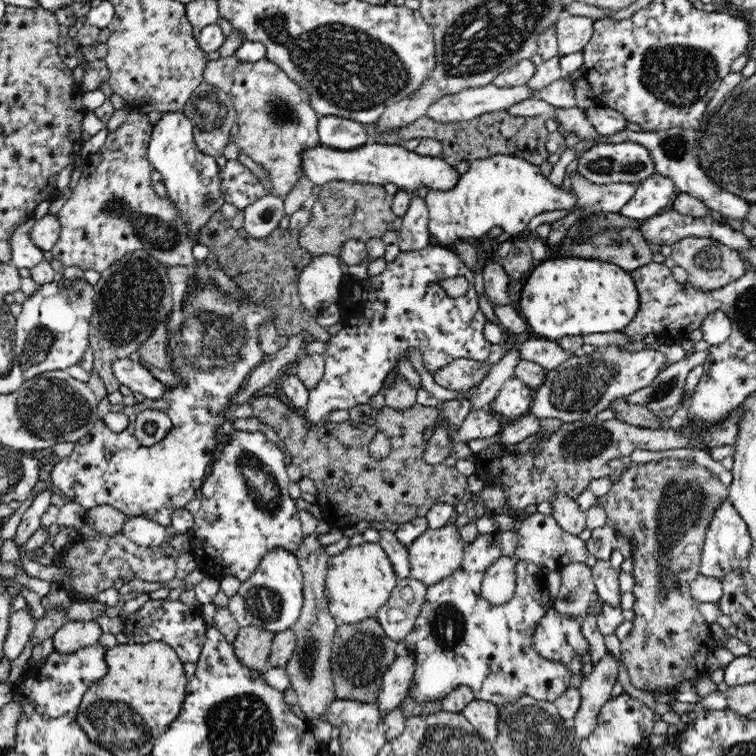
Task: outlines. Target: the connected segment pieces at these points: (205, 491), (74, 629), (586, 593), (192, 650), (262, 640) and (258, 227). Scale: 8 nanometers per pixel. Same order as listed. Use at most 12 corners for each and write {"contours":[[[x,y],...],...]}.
{"contours":[[[232,431],[188,547],[211,579],[250,578],[305,535],[284,452]],[[68,621],[51,637],[53,650],[72,655],[98,643],[96,621]],[[570,562],[552,601],[581,622],[596,593],[590,566]],[[149,599],[122,619],[130,643],[162,641],[196,664],[207,624],[199,606]],[[240,627],[231,643],[250,670],[268,667],[273,635]],[[264,196],[243,209],[243,227],[269,236],[286,215],[282,197]]]}

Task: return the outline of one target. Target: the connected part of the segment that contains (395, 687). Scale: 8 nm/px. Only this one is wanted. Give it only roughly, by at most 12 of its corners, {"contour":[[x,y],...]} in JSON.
{"contour":[[399,648],[377,694],[382,716],[401,706],[416,674],[416,652]]}

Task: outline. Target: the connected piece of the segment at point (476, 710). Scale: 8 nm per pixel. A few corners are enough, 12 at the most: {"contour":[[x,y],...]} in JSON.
{"contour":[[474,699],[461,710],[486,739],[498,734],[498,707]]}

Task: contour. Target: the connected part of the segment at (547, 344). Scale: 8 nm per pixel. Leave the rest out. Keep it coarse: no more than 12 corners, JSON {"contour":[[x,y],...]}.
{"contour":[[527,339],[519,351],[524,360],[554,370],[576,354],[557,341]]}

